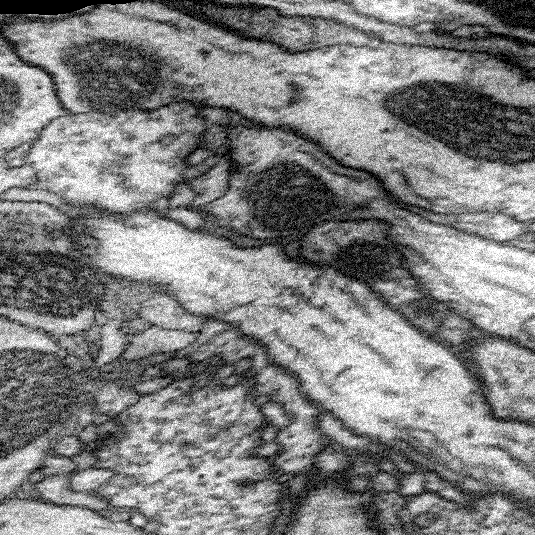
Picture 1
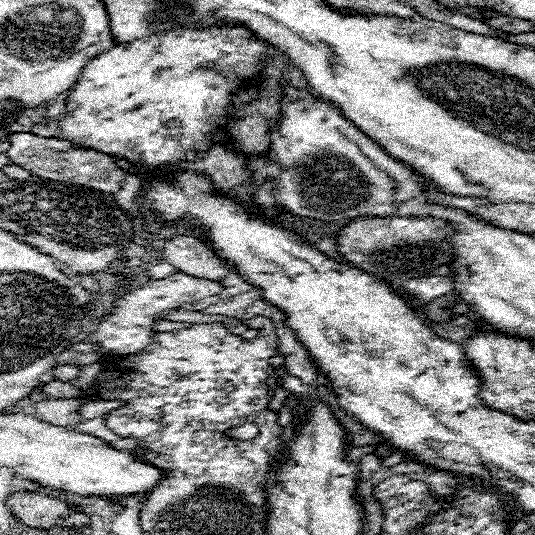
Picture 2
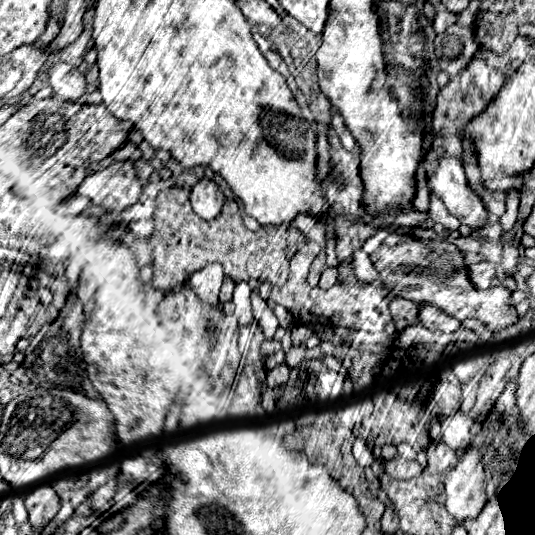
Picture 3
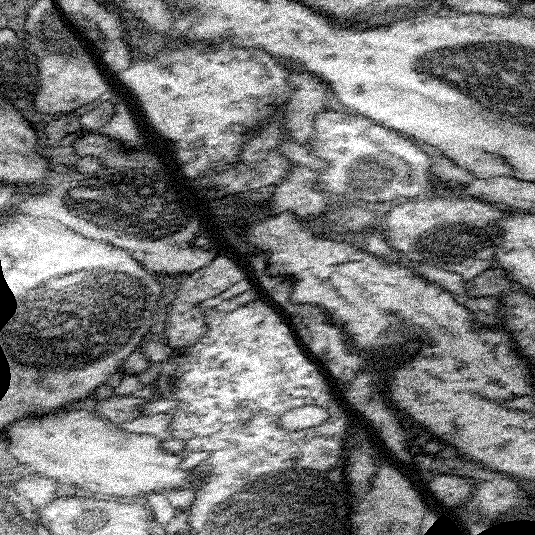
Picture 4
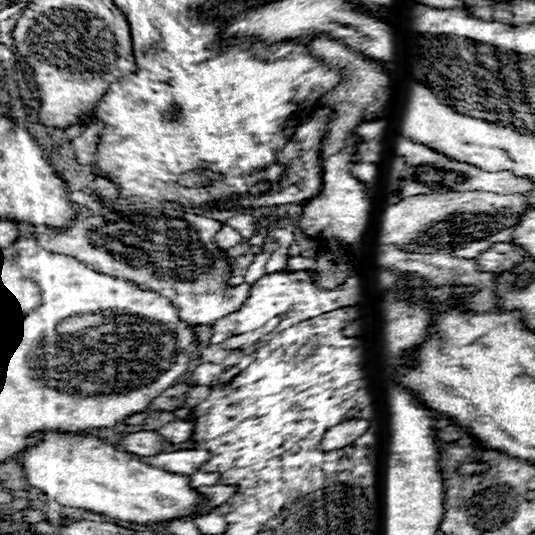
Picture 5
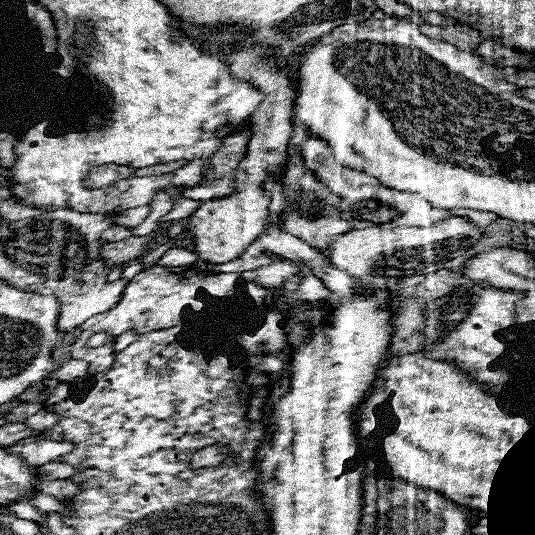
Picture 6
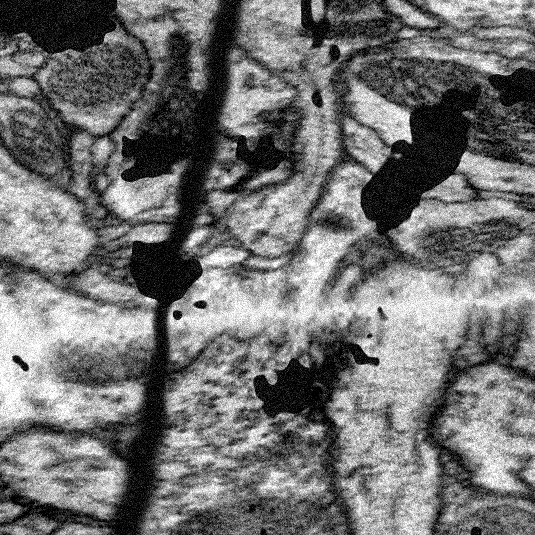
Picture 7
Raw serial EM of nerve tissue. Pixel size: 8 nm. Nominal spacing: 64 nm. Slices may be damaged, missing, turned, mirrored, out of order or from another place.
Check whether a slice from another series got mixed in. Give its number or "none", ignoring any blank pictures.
3

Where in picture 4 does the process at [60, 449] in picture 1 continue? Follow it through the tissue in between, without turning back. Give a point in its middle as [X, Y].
[136, 365]

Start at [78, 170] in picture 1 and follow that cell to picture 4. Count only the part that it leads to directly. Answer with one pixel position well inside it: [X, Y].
[169, 120]

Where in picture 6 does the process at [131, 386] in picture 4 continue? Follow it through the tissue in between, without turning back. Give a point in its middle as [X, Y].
[26, 410]

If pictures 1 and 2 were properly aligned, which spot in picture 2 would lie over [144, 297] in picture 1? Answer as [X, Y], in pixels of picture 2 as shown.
[166, 247]

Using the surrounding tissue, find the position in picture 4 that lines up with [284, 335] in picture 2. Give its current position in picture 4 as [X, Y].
[316, 337]

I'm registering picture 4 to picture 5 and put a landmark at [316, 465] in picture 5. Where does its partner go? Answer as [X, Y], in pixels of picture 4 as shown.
[278, 442]

